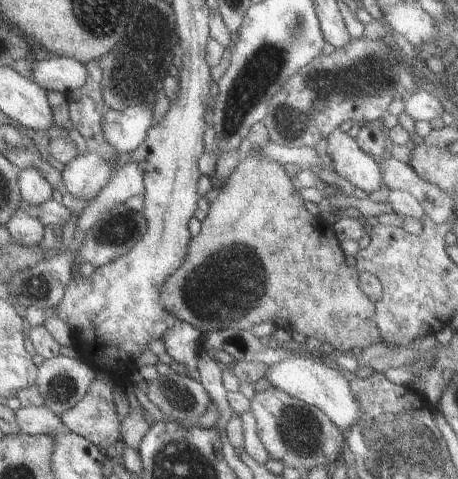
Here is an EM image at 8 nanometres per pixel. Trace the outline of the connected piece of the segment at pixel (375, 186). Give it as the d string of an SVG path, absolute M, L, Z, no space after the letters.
M334 128L325 140L327 156L337 175L367 193L379 190L381 176L378 160L361 152L354 138L338 128Z

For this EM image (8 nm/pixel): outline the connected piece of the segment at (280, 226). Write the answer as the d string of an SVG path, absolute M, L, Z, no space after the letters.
M257 149L253 152L249 151L238 160L237 166L229 173L217 196L209 203L207 214L200 221L199 232L195 236L190 236L187 246L185 246L185 256L183 256L181 264L159 286L159 304L176 319L187 322L202 332L225 328L248 329L255 324L267 321L273 322L276 328L282 328L290 334L297 332L297 334L303 334L305 338L311 336L321 343L329 343L337 353L358 352L379 341L378 330L373 320L375 308L374 303L359 289L359 282L357 282L359 272L355 270L355 267L347 266L345 256L337 241L332 226L320 216L311 215L303 206L303 200L293 188L287 173L283 171L282 164L261 158L257 154Z

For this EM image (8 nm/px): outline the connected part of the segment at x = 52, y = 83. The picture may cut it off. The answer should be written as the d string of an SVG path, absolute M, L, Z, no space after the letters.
M50 54L45 59L31 63L32 81L44 91L52 90L65 94L73 88L79 88L87 80L85 65L73 58Z

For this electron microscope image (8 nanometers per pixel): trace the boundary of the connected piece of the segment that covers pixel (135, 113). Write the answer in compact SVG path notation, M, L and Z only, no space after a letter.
M133 104L123 110L107 110L101 116L101 134L107 144L118 152L132 151L143 140L147 129L152 125L153 107L151 104Z

